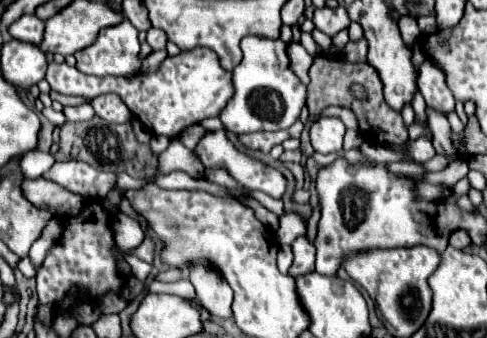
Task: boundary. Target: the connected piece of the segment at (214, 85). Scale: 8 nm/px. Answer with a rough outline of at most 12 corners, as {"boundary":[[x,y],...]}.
{"boundary":[[197,48],[135,78],[51,62],[59,94],[119,94],[151,134],[217,116],[231,72]]}

